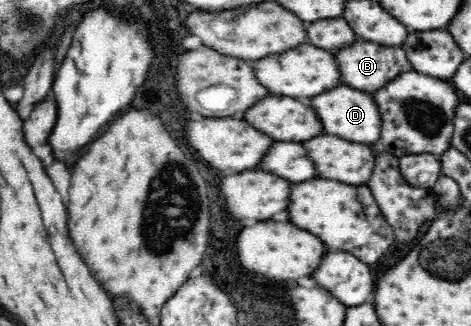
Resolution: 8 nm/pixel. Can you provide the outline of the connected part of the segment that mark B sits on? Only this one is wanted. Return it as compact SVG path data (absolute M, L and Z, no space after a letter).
M356 41L354 45L340 49L336 53L336 63L338 63L338 69L340 69L342 83L348 85L348 87L360 89L360 91L376 91L382 85L386 85L388 81L392 81L394 77L398 77L400 73L412 71L412 65L406 59L404 49L384 47L384 45L376 45L376 43L368 43L368 41L366 43Z

